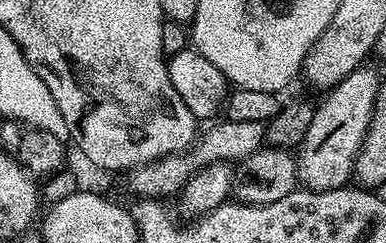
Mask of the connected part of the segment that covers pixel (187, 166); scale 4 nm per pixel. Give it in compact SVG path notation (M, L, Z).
M226 119L224 123L214 123L209 126L214 126L214 128L209 128L206 132L204 129L198 135L188 154L164 156L162 160L155 160L151 164L142 164L141 167L132 169L134 197L166 198L165 196L173 195L176 197L184 189L195 170L207 168L210 164L229 164L234 162L233 160L244 162L262 147L260 144L263 144L267 136L267 128L264 123L230 119Z

